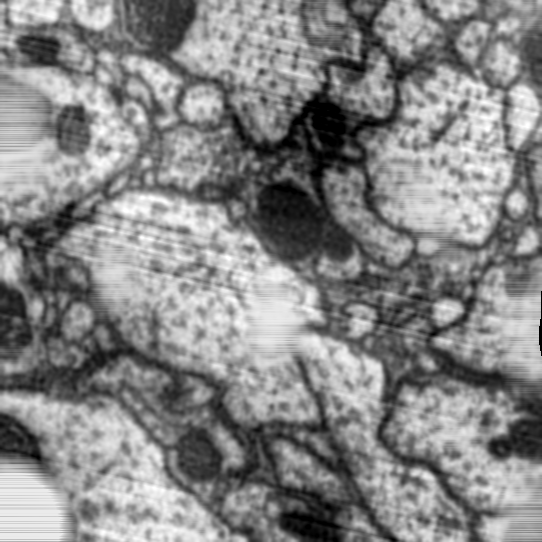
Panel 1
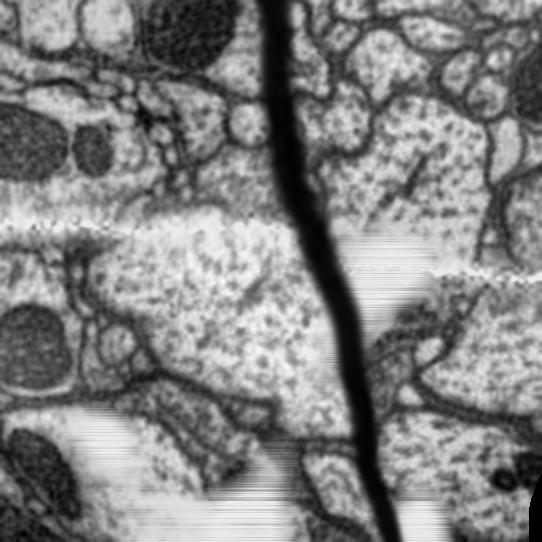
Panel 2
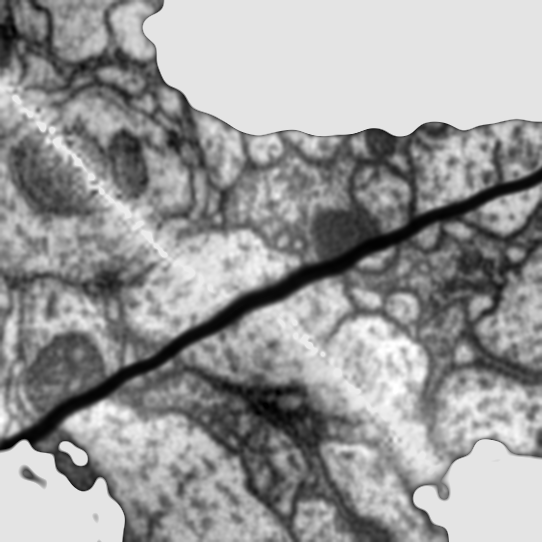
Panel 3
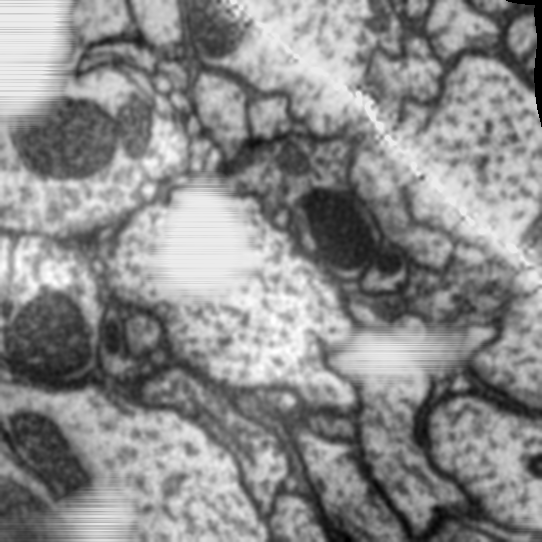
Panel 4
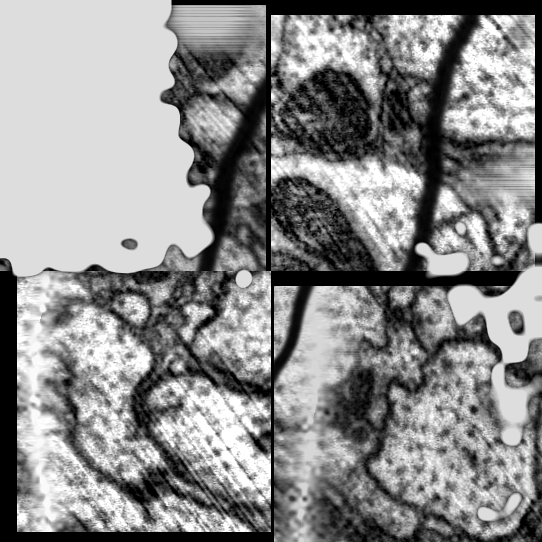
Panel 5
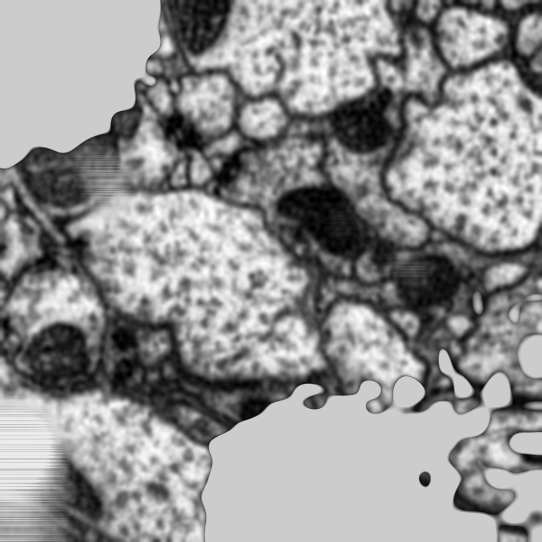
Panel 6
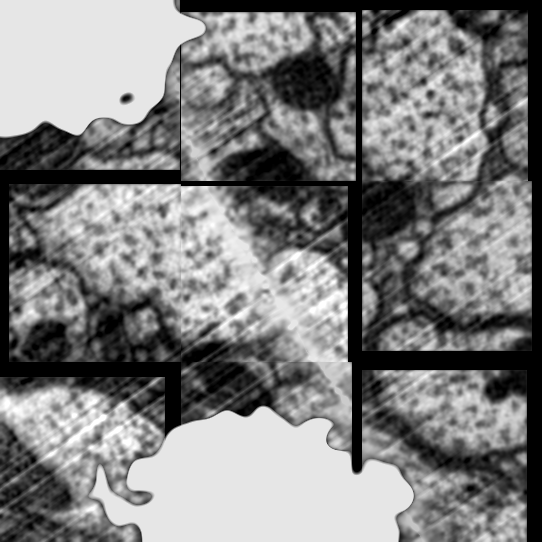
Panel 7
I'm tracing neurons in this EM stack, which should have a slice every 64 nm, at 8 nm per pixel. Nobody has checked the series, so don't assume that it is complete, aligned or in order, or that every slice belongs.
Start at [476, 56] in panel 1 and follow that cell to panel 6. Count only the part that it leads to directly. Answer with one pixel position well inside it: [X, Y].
[533, 30]

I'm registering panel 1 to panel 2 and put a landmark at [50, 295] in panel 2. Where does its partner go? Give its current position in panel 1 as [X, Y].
[14, 271]

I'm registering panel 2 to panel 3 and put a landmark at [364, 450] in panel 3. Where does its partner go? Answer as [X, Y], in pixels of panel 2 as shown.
[343, 458]

